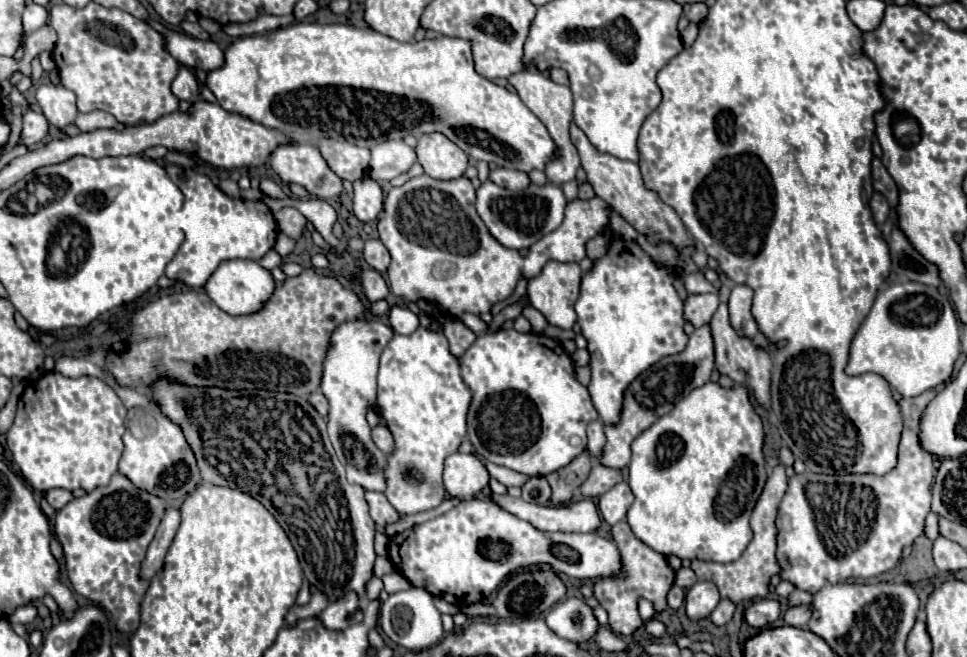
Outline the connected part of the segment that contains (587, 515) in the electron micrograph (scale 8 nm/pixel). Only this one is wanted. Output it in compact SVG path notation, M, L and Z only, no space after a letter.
M494 495L492 501L504 511L532 523L540 531L562 533L594 533L600 527L600 515L592 499L582 499L566 505L536 505L510 495Z

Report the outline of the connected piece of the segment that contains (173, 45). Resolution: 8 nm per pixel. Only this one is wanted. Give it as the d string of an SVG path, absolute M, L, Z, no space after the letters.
M150 19L147 22L166 37L166 49L178 63L206 73L210 73L212 69L220 69L220 65L224 65L224 51L218 47L216 41L200 41L184 33L168 31L159 22Z

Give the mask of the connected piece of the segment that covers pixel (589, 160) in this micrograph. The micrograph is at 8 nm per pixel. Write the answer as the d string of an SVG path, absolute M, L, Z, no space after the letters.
M570 125L570 139L572 143L576 145L576 151L580 155L580 163L582 163L582 169L586 171L588 175L588 183L592 185L594 193L606 201L616 213L620 213L638 233L644 233L648 235L648 239L652 243L658 243L658 241L670 241L674 243L678 249L684 247L684 245L690 245L694 243L694 239L688 235L684 223L680 221L678 213L666 205L664 201L660 201L658 193L656 191L650 191L644 181L642 181L642 175L640 175L640 167L632 161L620 161L612 155L602 155L598 153L590 141L584 137L584 131L578 127L578 125Z

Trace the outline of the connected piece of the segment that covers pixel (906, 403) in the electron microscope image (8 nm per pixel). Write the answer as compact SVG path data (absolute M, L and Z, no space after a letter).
M930 389L930 391L924 391L922 395L918 397L910 397L910 399L900 399L898 405L900 405L900 411L902 411L902 419L904 419L904 425L918 431L920 429L920 417L924 413L924 409L928 407L928 403L932 401L932 397L936 397L936 391Z

